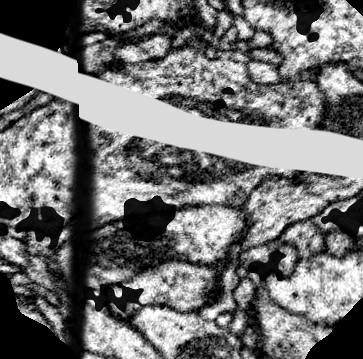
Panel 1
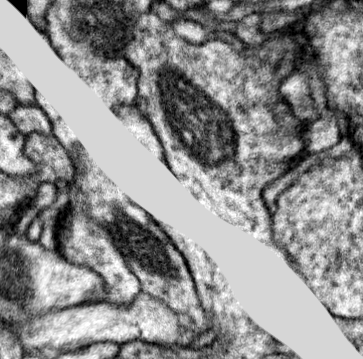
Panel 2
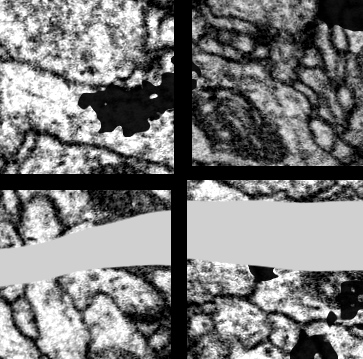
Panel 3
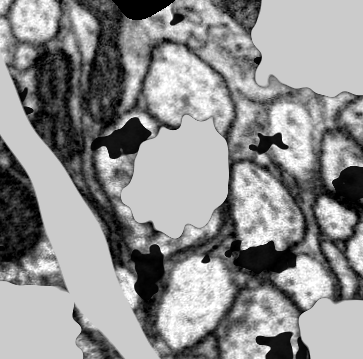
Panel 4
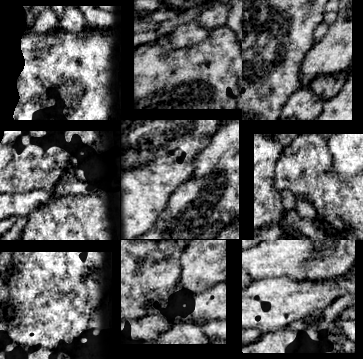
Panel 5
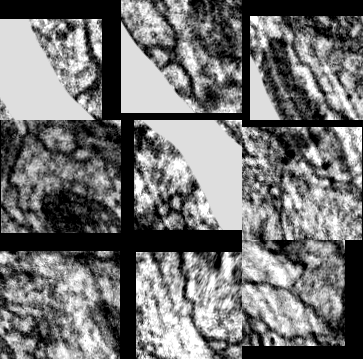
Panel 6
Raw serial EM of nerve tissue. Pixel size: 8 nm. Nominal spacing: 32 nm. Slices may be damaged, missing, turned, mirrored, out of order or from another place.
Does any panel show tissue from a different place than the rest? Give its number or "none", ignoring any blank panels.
4

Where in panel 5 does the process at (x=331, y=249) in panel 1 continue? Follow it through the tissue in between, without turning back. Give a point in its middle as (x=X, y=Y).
(x=329, y=87)

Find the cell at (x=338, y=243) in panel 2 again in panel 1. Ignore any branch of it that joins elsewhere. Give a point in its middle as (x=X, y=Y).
(x=65, y=159)

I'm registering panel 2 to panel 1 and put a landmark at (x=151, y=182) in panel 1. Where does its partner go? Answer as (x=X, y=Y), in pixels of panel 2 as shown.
(x=194, y=161)

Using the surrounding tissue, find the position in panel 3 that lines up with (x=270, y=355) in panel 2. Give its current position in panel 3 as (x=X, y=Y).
(x=3, y=69)

